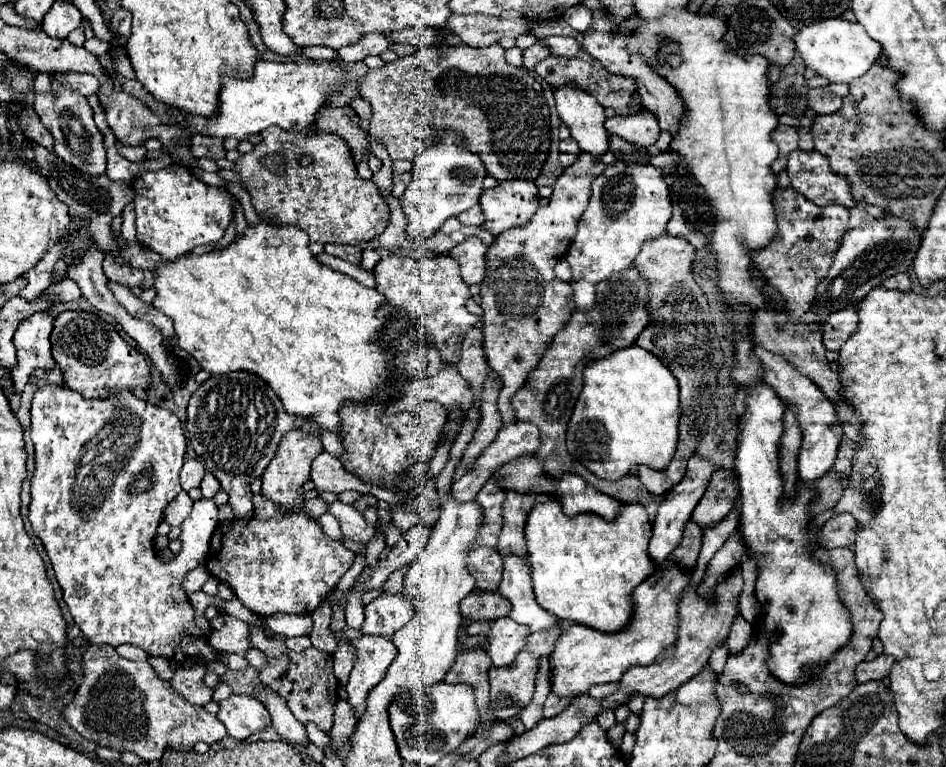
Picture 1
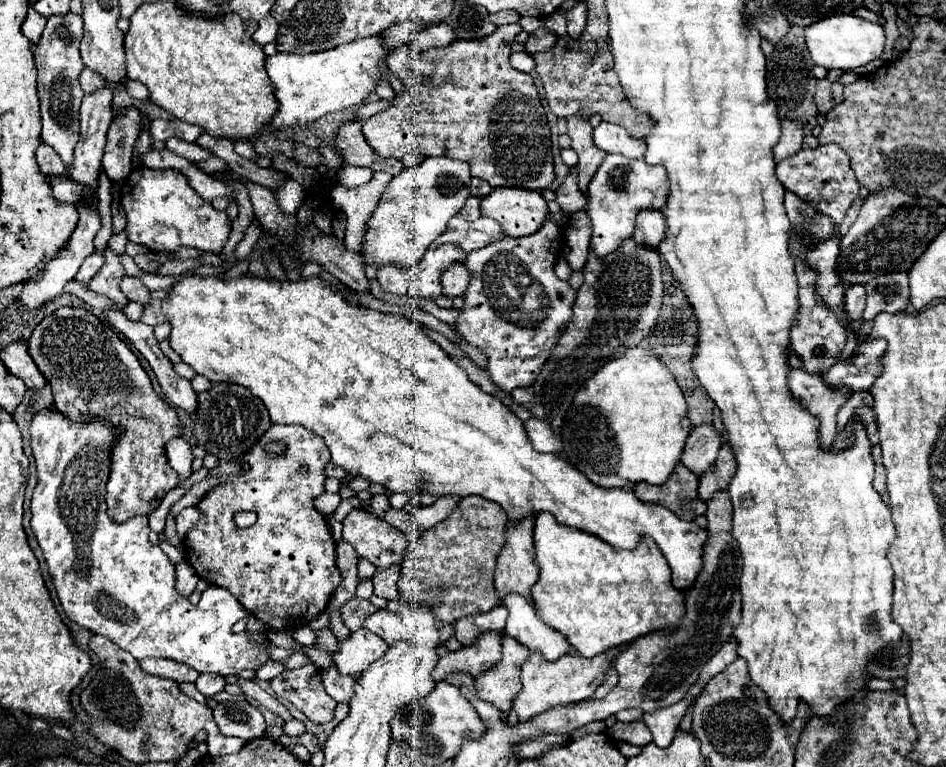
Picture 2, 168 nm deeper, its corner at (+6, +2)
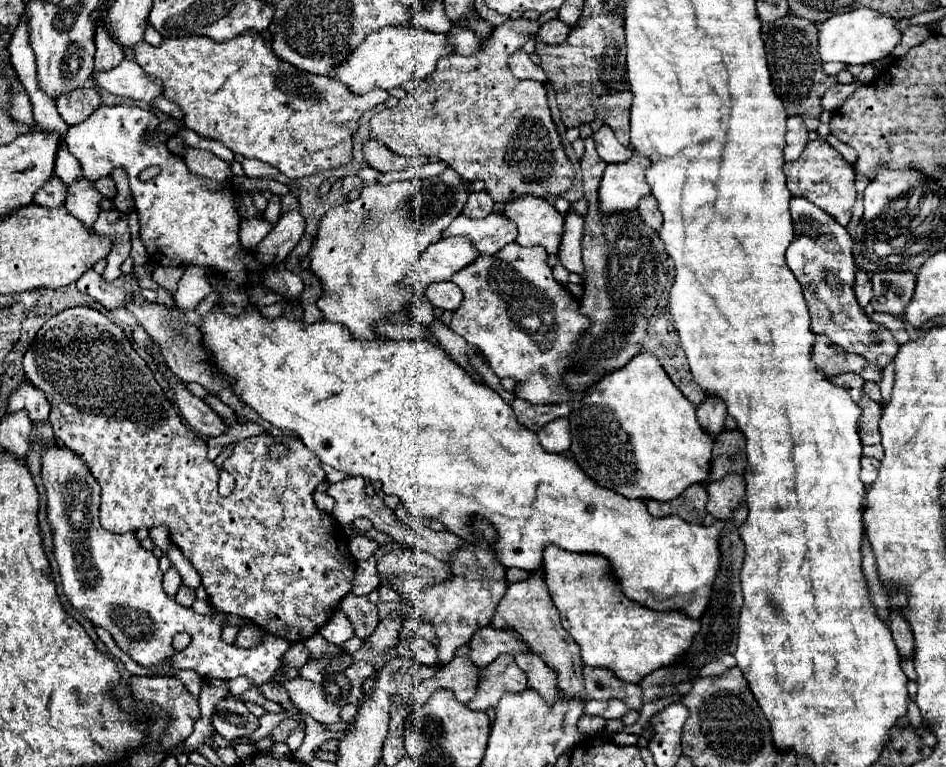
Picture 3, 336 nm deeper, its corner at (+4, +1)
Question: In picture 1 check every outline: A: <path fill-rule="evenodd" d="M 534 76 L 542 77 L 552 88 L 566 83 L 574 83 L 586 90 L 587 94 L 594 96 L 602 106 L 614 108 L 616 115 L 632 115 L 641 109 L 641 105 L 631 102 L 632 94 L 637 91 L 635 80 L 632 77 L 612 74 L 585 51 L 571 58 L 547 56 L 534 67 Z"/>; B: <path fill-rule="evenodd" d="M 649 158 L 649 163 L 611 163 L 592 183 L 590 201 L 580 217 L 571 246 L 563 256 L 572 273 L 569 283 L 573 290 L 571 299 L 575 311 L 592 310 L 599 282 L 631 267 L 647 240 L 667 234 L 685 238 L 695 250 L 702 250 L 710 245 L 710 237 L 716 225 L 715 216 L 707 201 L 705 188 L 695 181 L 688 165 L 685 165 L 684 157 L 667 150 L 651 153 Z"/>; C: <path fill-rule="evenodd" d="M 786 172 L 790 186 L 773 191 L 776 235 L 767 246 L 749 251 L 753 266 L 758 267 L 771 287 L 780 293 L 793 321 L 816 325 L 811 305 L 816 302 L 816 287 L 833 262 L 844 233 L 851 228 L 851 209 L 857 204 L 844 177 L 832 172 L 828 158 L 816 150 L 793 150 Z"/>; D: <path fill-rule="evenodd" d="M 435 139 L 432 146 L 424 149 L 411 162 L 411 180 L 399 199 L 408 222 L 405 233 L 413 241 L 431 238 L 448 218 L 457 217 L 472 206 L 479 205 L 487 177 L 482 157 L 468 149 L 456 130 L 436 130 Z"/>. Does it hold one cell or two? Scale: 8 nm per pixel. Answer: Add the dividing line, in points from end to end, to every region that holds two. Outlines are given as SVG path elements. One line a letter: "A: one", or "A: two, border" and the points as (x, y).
A: one
B: two, border (648, 163), (661, 171), (669, 193), (671, 214), (665, 225), (666, 233)
C: two, border (790, 186), (817, 205), (839, 203), (850, 209)
D: one

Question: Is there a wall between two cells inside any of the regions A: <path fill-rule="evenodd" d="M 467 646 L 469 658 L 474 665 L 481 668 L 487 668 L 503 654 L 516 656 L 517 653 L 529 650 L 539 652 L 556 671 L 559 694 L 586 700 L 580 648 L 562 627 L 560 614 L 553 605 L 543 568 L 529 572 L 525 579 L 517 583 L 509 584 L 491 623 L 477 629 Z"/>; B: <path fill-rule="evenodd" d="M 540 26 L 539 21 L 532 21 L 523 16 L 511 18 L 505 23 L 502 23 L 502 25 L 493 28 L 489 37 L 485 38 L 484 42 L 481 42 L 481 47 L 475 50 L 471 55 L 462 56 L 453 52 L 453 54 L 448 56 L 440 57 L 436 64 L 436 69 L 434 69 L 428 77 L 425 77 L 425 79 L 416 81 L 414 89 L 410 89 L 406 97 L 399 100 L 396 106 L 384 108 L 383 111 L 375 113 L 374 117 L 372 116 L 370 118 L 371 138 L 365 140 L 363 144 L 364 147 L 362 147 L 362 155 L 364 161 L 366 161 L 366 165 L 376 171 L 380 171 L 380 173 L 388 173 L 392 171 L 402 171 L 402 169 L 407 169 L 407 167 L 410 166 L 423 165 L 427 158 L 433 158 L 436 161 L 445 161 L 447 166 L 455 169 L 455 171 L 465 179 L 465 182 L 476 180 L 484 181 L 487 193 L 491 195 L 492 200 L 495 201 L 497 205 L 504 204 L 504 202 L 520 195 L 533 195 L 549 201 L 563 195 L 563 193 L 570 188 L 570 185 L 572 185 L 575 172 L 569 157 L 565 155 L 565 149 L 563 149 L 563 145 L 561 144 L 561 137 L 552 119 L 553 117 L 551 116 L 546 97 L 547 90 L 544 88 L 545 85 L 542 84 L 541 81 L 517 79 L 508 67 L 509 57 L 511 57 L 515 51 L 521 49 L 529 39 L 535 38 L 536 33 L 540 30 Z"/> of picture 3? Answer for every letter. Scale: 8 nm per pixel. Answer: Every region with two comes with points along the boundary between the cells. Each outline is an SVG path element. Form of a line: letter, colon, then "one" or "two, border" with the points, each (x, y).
A: two, border (489, 625), (513, 628), (529, 649)
B: two, border (371, 138), (375, 138), (395, 154), (423, 157), (425, 159)

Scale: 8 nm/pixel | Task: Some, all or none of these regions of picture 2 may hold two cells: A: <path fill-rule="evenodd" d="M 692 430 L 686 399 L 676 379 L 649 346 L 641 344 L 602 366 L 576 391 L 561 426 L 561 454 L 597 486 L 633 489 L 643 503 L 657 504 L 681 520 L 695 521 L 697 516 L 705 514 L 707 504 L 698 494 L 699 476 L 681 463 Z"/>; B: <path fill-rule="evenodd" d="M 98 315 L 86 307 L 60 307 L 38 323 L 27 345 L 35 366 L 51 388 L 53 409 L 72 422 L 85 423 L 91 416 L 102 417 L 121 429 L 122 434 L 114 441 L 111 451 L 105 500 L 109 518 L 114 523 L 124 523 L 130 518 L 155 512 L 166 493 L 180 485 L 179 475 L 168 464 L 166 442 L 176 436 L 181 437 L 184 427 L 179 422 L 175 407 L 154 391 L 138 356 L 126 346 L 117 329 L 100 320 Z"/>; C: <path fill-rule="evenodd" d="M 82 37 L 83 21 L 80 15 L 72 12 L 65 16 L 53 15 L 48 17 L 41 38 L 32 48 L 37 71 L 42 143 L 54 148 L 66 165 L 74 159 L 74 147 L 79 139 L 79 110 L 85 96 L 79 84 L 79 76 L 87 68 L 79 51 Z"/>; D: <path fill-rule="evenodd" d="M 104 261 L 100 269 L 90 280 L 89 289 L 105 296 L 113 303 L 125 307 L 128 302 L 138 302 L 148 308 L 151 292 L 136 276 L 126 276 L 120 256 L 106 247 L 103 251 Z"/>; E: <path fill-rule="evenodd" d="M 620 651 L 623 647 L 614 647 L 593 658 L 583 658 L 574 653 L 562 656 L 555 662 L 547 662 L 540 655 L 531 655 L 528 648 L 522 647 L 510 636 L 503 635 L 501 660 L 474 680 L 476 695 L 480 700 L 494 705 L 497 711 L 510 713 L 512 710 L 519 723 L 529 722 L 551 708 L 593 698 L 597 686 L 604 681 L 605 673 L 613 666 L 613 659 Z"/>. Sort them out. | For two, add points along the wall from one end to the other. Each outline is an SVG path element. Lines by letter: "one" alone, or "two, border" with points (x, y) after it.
A: two, border (680, 463), (675, 466), (665, 482), (653, 485), (642, 481), (638, 482), (634, 488)
B: one
C: one
D: two, border (125, 274), (118, 282), (118, 287), (128, 301)
E: two, border (530, 654), (520, 668), (521, 688), (511, 701), (511, 709)

